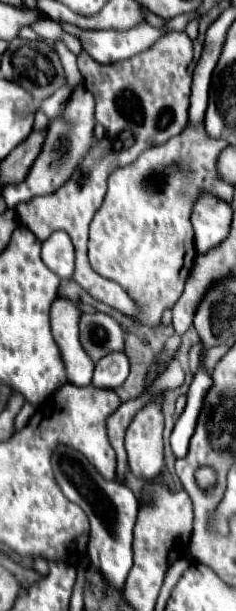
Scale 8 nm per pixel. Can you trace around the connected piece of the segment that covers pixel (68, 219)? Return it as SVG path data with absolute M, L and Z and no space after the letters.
M169 33L161 37L151 49L111 65L101 65L93 61L85 51L81 51L81 55L77 57L79 71L85 79L85 87L95 97L95 119L105 127L105 137L97 141L91 151L87 151L83 163L79 163L75 173L63 187L59 187L51 195L35 197L29 203L17 205L17 215L37 235L39 241L45 241L53 231L69 233L77 255L73 281L77 281L91 297L119 309L129 317L137 315L137 303L131 301L131 297L117 283L99 277L85 257L89 223L105 199L107 177L115 169L133 163L147 147L161 145L167 139L179 135L189 123L191 75L187 73L187 67L191 59L193 45L185 33Z

